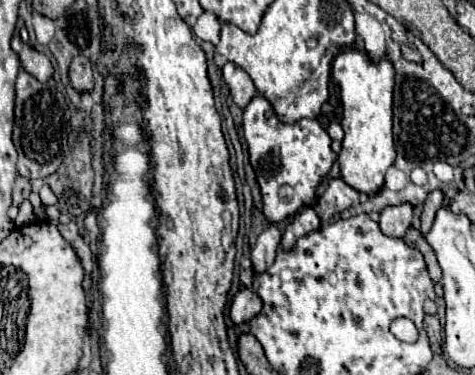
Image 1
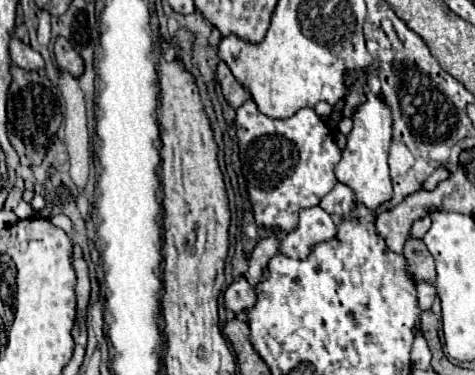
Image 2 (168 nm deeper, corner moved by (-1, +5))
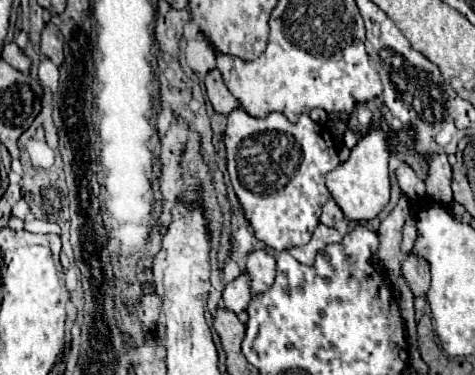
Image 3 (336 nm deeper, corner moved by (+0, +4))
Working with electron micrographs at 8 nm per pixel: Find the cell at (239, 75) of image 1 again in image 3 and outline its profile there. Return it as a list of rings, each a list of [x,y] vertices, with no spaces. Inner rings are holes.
[[[213,69],[213,71],[207,73],[205,87],[207,87],[207,97],[209,97],[209,101],[211,101],[211,105],[213,105],[213,109],[217,113],[229,115],[233,109],[239,107],[239,101],[227,89],[227,85],[225,85],[219,69]]]

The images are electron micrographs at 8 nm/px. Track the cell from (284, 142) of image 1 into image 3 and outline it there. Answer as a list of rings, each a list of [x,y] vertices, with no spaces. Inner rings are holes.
[[[235,109],[227,117],[225,129],[227,147],[227,171],[231,185],[243,205],[245,217],[251,223],[255,237],[273,251],[305,245],[311,239],[313,229],[319,225],[323,203],[331,197],[325,185],[325,175],[339,165],[339,155],[331,135],[317,125],[309,115],[301,115],[297,123],[291,123],[283,113],[269,113],[267,117],[251,117],[243,109]]]

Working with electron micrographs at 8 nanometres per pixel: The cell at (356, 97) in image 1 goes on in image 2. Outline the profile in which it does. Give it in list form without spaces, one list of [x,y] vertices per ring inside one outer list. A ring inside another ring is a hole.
[[[370,90],[366,92],[366,102],[352,116],[354,128],[348,134],[348,144],[342,150],[342,158],[334,168],[338,182],[352,188],[356,202],[364,204],[370,210],[376,210],[380,204],[392,198],[392,182],[388,170],[388,148],[392,140],[392,118],[388,106],[376,98]]]

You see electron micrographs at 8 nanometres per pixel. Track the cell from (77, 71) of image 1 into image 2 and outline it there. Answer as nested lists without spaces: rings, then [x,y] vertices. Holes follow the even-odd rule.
[[[62,36],[56,38],[54,42],[54,56],[56,56],[56,62],[62,70],[70,72],[72,76],[80,76],[84,72],[84,64],[82,64],[82,58],[78,56],[78,52],[74,52],[74,48],[70,46],[70,42]]]

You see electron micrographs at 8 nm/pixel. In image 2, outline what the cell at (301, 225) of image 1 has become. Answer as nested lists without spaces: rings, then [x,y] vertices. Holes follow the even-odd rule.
[[[320,206],[304,208],[300,212],[300,224],[294,232],[286,234],[280,242],[280,252],[288,258],[306,260],[312,252],[312,246],[334,238],[338,232],[330,214],[326,214]]]

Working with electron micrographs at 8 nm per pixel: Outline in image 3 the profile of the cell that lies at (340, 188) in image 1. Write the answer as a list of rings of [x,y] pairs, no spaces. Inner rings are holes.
[[[329,199],[325,205],[323,205],[323,213],[321,213],[321,223],[323,225],[327,225],[327,227],[335,227],[339,221],[343,221],[345,219],[345,215],[343,215],[343,211],[341,211],[341,207],[333,201],[333,199]]]

